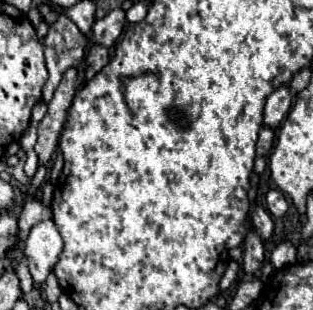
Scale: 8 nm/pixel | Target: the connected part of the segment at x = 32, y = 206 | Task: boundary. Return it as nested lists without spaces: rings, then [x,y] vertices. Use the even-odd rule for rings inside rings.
[[[35,198],[27,200],[23,206],[23,212],[19,216],[19,232],[25,238],[31,230],[31,226],[35,226],[41,220],[49,220],[51,218],[51,210],[47,206],[43,206],[41,202],[37,202]]]

